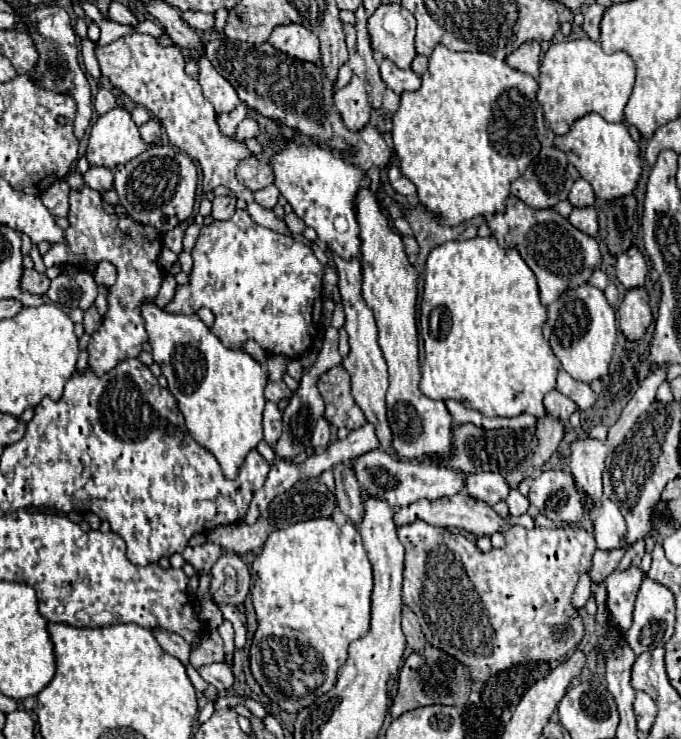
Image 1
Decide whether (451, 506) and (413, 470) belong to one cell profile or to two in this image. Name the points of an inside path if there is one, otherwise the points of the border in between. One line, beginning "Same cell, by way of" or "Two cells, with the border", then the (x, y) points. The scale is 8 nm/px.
Two cells, with the border (395, 509), (409, 506), (415, 501), (437, 500), (443, 497), (450, 497), (466, 488)

